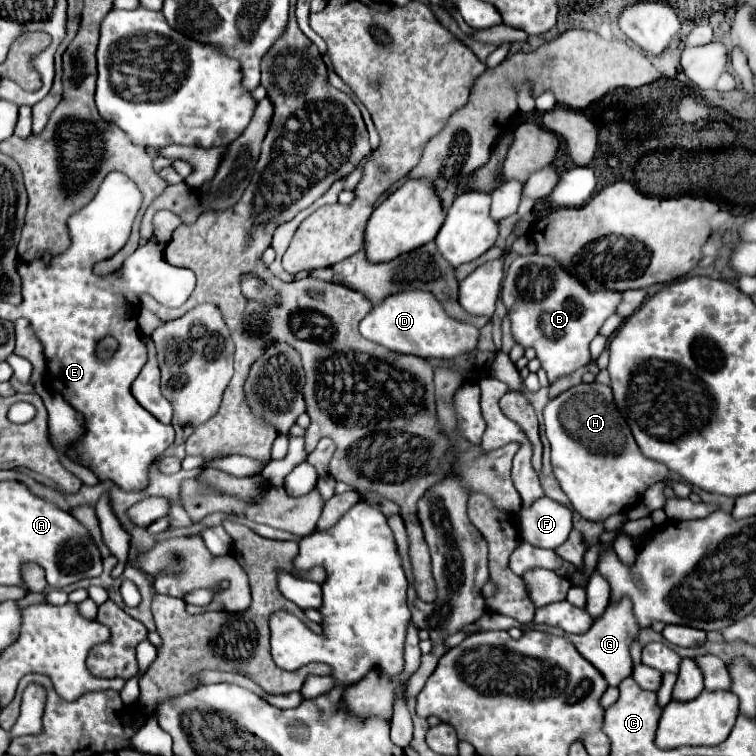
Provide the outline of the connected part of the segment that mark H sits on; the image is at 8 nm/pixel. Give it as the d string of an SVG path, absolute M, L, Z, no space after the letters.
M602 383L574 385L544 409L546 437L552 447L552 467L574 509L590 521L604 521L636 503L644 491L668 475L668 467L642 455L632 431L614 405L612 389Z

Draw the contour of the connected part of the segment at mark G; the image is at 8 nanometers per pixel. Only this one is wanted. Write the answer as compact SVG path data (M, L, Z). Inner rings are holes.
M622 597L620 601L616 603L610 603L606 607L606 611L594 621L594 625L582 633L582 635L568 635L568 633L562 633L558 627L548 627L548 625L536 625L536 623L530 623L530 629L536 629L536 631L550 631L552 635L564 635L568 637L574 647L580 651L580 655L590 661L598 671L600 675L604 677L604 681L610 685L610 687L618 687L618 683L622 679L626 679L628 675L632 675L632 657L630 657L630 643L636 641L638 633L640 633L640 625L636 621L636 615L632 611L632 601L628 597Z

